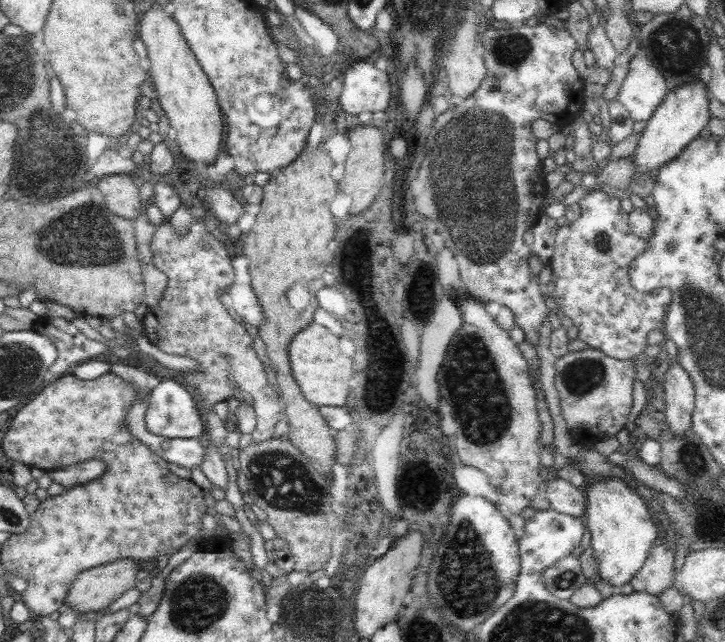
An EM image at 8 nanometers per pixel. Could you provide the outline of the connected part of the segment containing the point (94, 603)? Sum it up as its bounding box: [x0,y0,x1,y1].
[65,558,142,612]

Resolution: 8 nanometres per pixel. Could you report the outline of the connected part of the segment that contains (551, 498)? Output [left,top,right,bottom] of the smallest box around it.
[542,475,586,517]

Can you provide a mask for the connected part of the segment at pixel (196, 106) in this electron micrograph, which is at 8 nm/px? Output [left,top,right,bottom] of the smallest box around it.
[139,3,224,171]

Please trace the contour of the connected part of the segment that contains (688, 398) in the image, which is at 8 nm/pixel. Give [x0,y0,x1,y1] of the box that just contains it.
[662,360,695,438]

